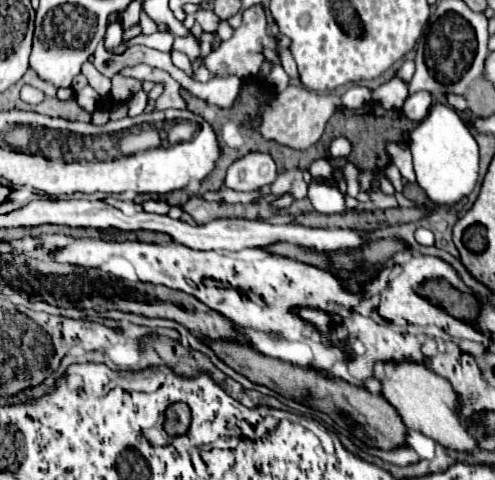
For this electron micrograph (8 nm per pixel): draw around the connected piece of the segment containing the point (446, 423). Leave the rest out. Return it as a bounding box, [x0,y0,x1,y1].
[382,361,478,451]

